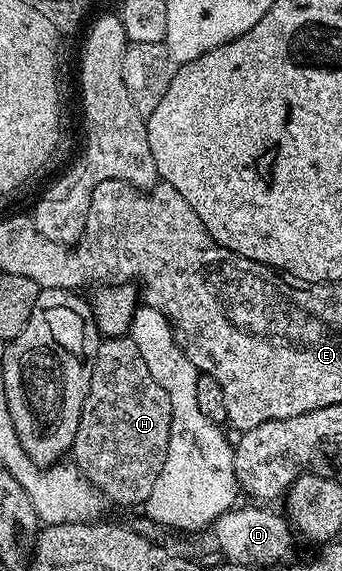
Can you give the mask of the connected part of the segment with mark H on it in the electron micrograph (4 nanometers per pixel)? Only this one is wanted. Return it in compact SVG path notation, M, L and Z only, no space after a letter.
M129 336L104 337L97 348L89 396L69 451L74 465L99 489L108 503L139 506L146 503L169 448L169 396L153 380L137 344Z

